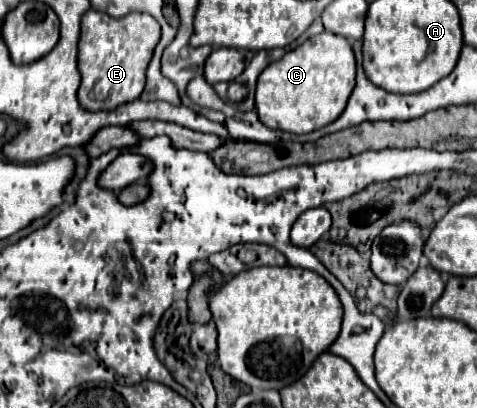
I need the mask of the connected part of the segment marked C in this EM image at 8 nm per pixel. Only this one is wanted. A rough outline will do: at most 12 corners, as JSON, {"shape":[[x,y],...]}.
{"shape":[[322,32],[262,70],[256,114],[308,134],[356,84],[348,40]]}

